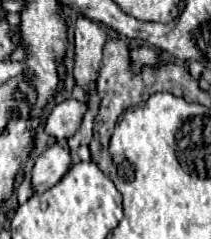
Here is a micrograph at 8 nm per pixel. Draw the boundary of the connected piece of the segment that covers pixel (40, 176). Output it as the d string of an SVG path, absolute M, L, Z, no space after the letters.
M53 145L41 157L37 157L31 171L31 187L35 193L51 189L71 167L71 155L65 147Z

